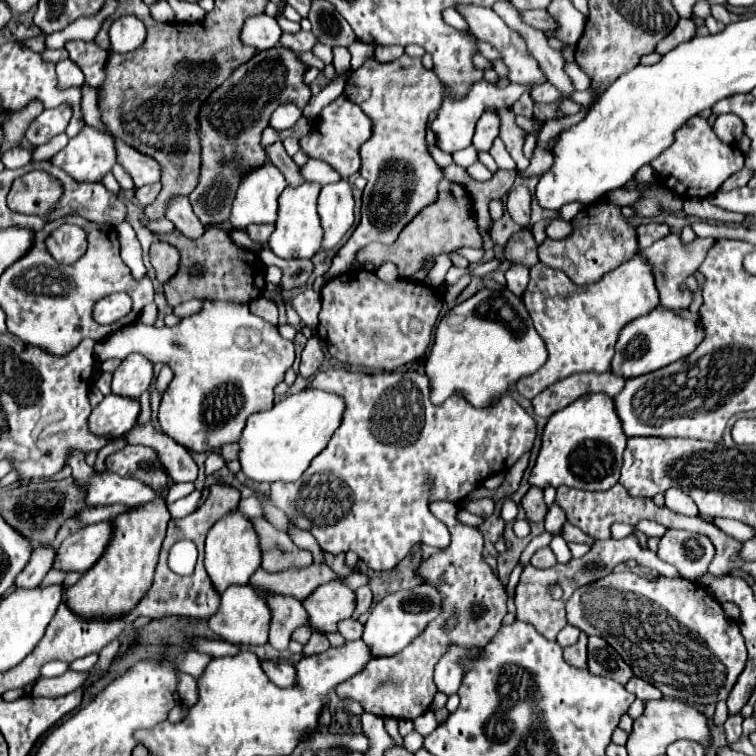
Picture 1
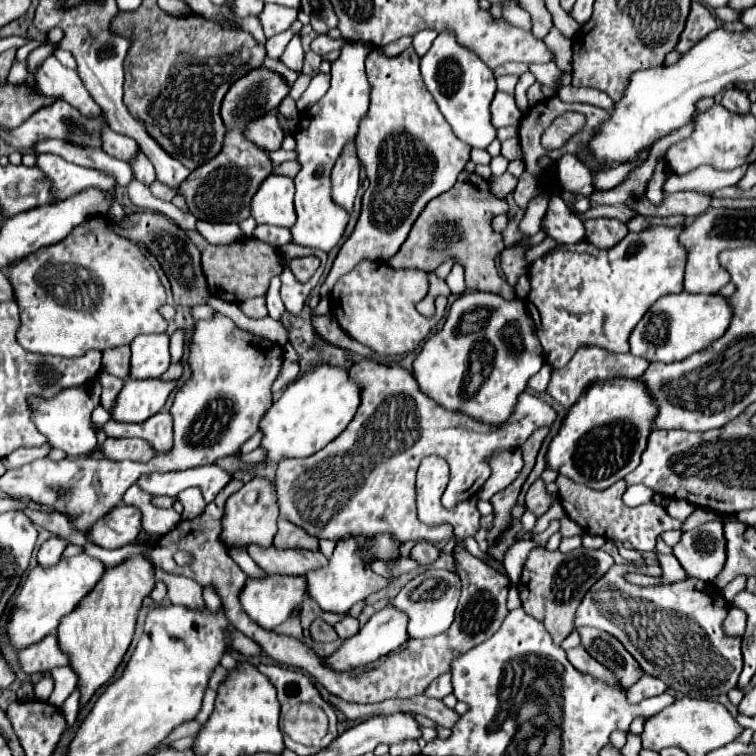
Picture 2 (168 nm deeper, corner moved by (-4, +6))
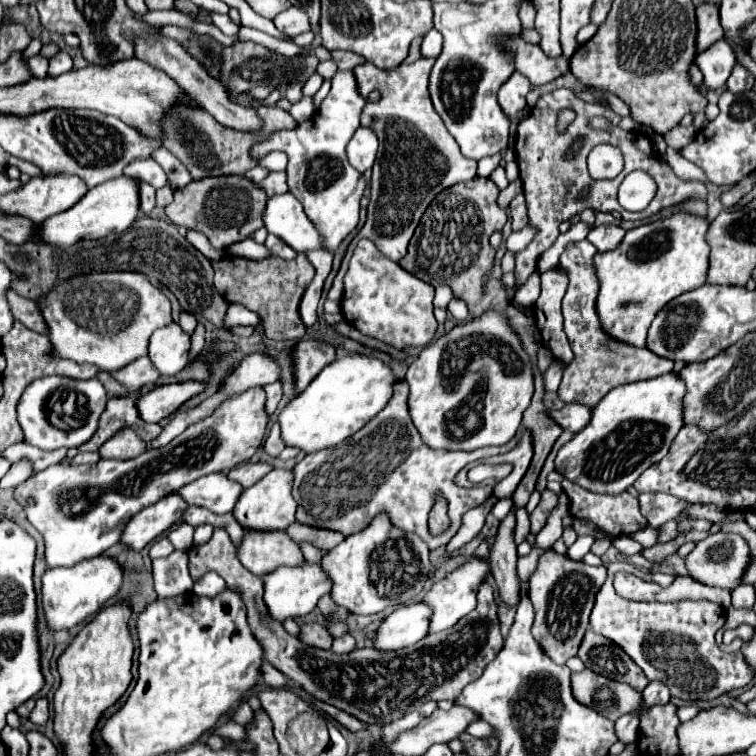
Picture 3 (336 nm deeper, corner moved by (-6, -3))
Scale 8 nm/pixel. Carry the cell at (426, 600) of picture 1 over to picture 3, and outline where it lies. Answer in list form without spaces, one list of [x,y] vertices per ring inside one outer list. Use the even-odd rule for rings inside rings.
[[[472,557],[470,561],[466,561],[464,565],[460,565],[452,573],[448,573],[442,581],[438,581],[424,597],[424,601],[434,609],[434,617],[430,621],[430,633],[444,631],[444,629],[456,625],[456,621],[466,617],[470,611],[474,611],[476,609],[476,593],[478,593],[480,585],[488,579],[488,575],[490,575],[488,559]]]

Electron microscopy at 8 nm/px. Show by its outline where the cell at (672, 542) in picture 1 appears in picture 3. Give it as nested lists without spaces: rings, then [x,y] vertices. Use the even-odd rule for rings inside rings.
[[[716,533],[716,535],[708,535],[704,541],[700,541],[696,545],[696,549],[686,557],[686,565],[690,575],[704,583],[704,585],[712,585],[712,587],[722,587],[722,589],[736,589],[742,583],[742,577],[746,573],[746,567],[750,563],[750,547],[744,541],[744,537],[740,535],[726,535],[726,533]]]

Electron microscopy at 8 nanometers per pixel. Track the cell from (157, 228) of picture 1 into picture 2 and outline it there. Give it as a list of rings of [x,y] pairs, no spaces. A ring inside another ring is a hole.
[[[196,222],[196,230],[212,244],[230,244],[230,240],[240,240],[244,236],[238,228],[238,224],[226,224],[226,222]]]

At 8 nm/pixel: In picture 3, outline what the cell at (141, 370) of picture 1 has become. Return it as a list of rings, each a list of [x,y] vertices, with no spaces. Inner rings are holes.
[[[176,323],[156,329],[150,337],[150,359],[154,361],[160,375],[174,375],[182,371],[190,357],[190,335],[184,333]]]

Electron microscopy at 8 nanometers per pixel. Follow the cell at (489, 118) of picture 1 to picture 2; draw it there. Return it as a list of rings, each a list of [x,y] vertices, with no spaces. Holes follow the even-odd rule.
[[[496,92],[492,104],[492,126],[494,128],[504,128],[504,126],[518,126],[522,120],[522,112],[518,110],[514,98],[506,92]]]

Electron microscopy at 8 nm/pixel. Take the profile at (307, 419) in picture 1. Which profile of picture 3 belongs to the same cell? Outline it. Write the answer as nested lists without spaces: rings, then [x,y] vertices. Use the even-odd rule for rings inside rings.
[[[346,355],[336,359],[312,379],[304,393],[284,407],[280,413],[282,439],[286,445],[300,447],[304,453],[334,447],[360,431],[388,405],[398,381],[400,379],[392,373],[392,369],[376,357]]]

